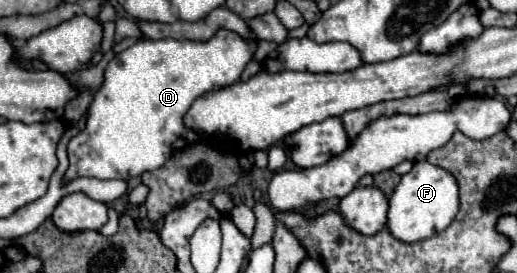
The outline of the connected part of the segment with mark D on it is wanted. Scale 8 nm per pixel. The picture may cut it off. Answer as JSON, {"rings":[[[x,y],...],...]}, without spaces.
{"rings":[[[217,29],[207,41],[145,39],[115,55],[105,69],[105,81],[101,89],[97,89],[93,97],[85,129],[69,141],[69,169],[65,177],[77,179],[77,175],[85,175],[95,179],[129,179],[161,167],[173,155],[173,151],[183,149],[187,143],[199,139],[183,125],[183,115],[187,113],[189,105],[199,95],[215,87],[225,87],[239,81],[245,65],[253,59],[255,49],[257,39],[243,39],[233,31]]]}

